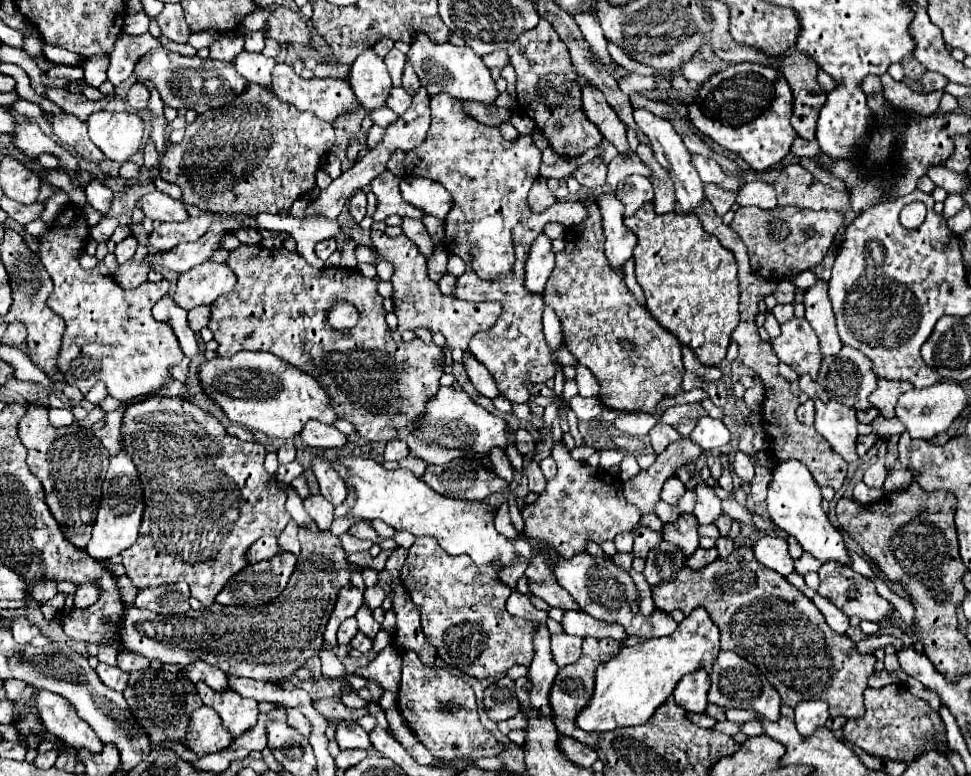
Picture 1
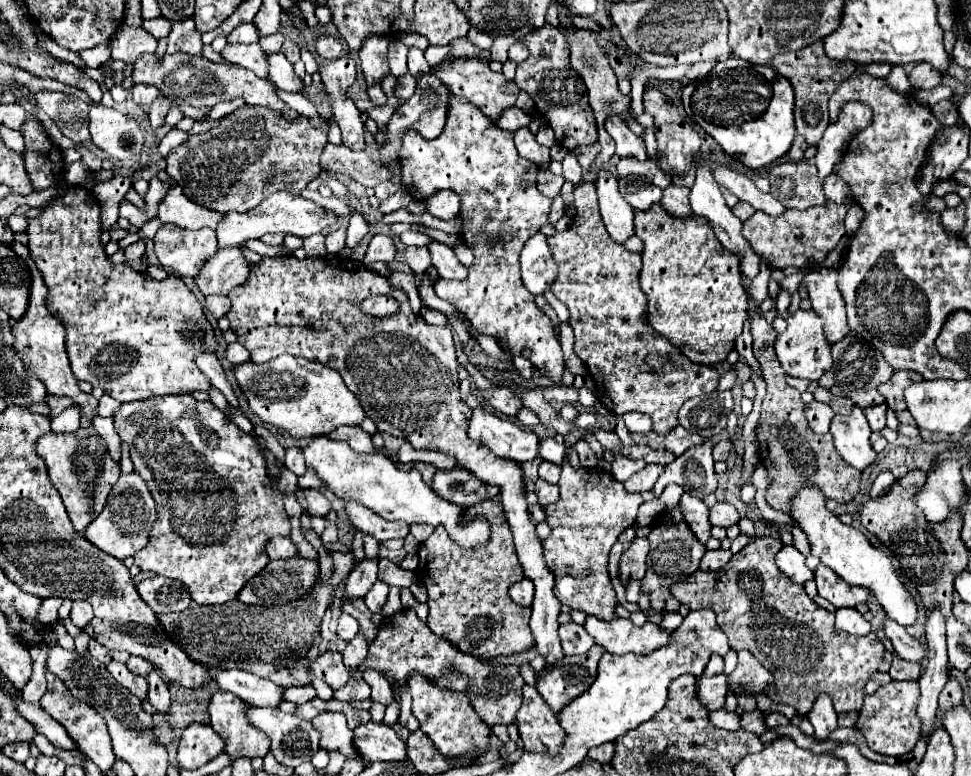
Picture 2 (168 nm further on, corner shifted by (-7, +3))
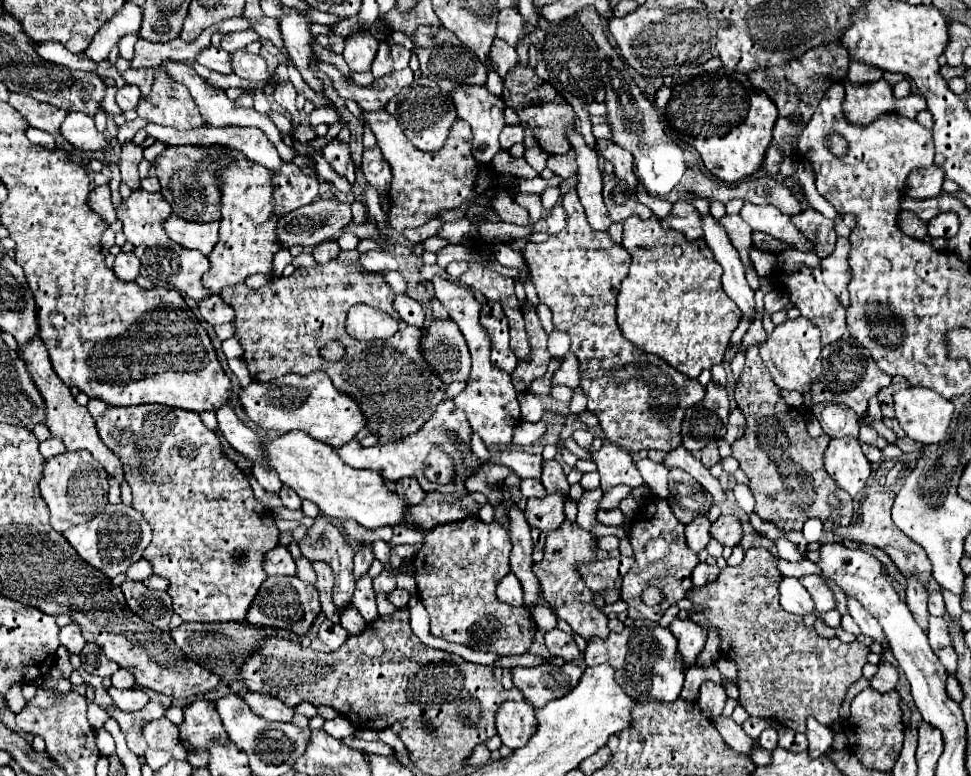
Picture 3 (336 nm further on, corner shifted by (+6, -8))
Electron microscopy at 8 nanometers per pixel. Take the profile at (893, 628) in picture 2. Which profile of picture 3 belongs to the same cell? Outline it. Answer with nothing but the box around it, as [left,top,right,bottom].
[847,598,887,646]

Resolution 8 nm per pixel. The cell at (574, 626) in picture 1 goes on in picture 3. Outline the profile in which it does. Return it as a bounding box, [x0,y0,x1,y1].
[585,626,683,700]

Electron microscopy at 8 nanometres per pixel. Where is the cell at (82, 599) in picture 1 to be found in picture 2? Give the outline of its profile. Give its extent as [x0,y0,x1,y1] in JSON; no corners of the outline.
[70,601,94,629]

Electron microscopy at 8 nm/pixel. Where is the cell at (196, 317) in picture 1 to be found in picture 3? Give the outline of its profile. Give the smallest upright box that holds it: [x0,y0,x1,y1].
[199,296,235,326]

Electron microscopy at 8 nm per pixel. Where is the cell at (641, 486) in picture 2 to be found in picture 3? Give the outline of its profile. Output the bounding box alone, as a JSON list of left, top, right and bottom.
[599,486,631,510]

